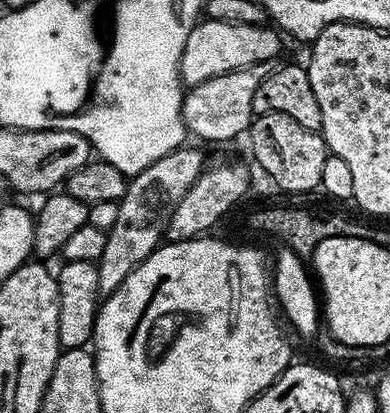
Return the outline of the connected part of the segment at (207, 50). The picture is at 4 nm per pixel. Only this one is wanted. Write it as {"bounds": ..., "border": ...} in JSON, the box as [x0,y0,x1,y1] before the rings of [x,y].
{"bounds":[179,20,280,87],"border":[[[200,20],[185,42],[179,64],[179,76],[183,78],[184,86],[190,87],[205,83],[211,77],[225,75],[231,69],[244,69],[246,65],[271,61],[279,53],[278,36],[280,37],[280,34],[267,23],[234,25],[220,21]]]}

